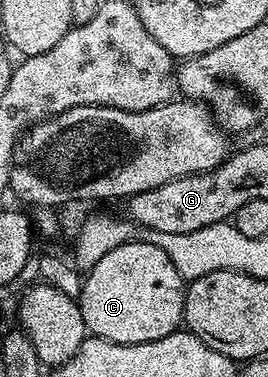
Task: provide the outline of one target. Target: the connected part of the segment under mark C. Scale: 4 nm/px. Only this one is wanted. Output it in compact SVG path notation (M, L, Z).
M134 239L118 246L118 250L110 250L83 277L84 289L78 295L78 303L82 310L82 322L91 335L109 340L115 344L145 344L166 338L181 327L184 319L184 294L186 282L174 270L174 262L166 258L166 250L158 250L145 240Z

